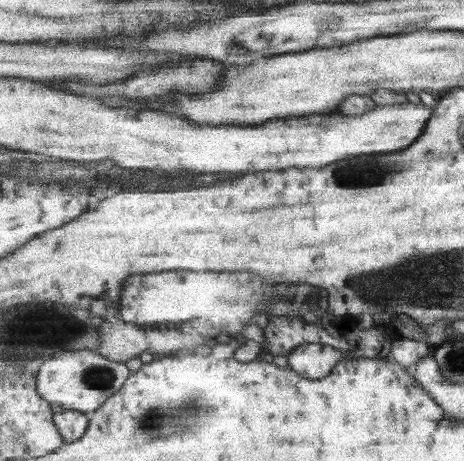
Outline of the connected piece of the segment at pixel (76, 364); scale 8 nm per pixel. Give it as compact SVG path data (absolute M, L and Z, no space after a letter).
M66 351L64 354L54 354L43 359L37 376L37 389L42 398L51 402L52 406L60 406L63 410L78 410L90 415L114 394L119 393L131 374L125 363L106 358L98 351Z

